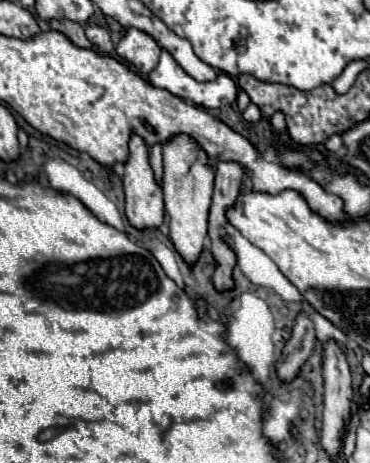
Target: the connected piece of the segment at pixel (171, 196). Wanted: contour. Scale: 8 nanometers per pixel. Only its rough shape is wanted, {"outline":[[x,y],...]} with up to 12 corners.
{"outline":[[187,134],[163,144],[169,236],[193,264],[215,170]]}

